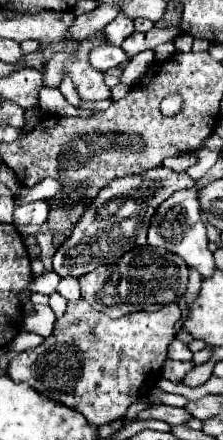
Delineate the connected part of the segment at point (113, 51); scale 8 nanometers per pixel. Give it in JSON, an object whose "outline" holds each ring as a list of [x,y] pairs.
{"outline":[[[99,44],[89,52],[89,64],[95,70],[107,72],[113,66],[121,66],[125,64],[127,58],[123,54],[123,50],[119,46],[111,46],[111,44]]]}

